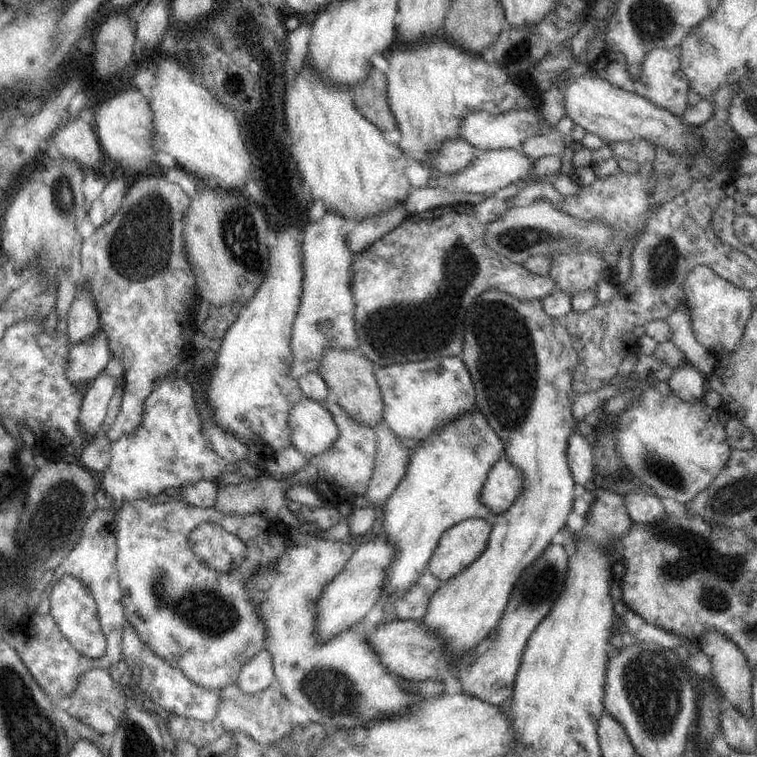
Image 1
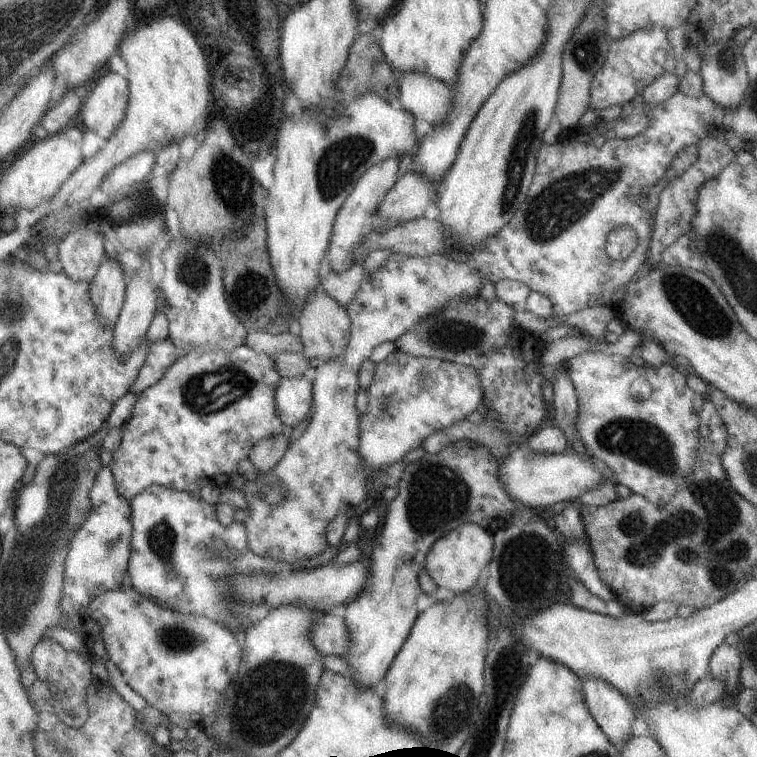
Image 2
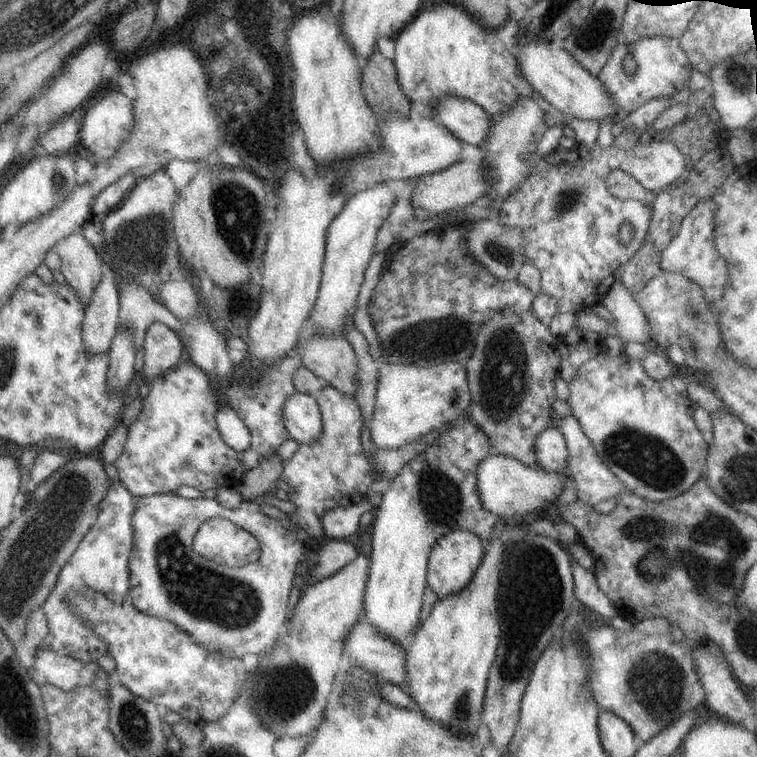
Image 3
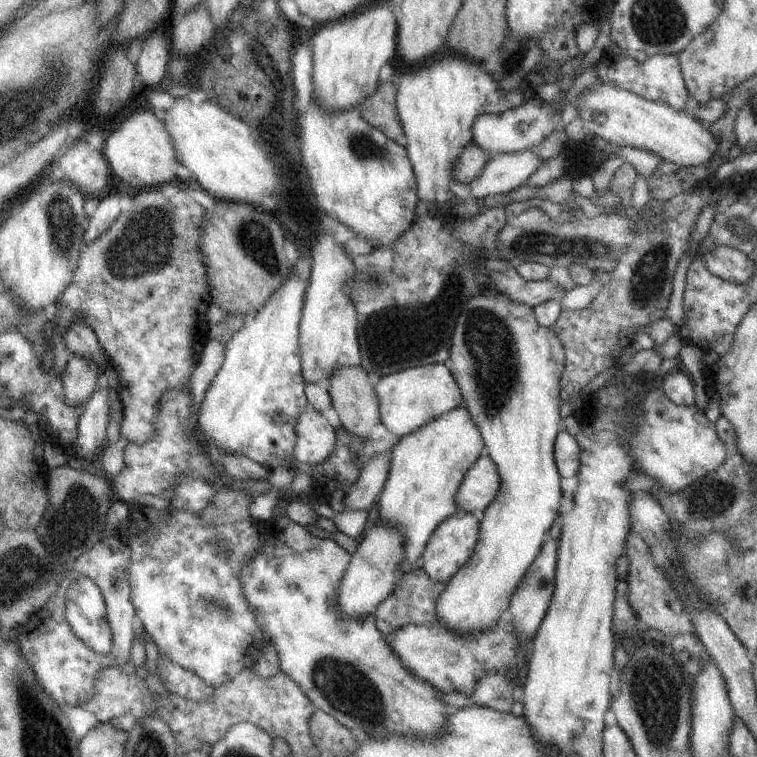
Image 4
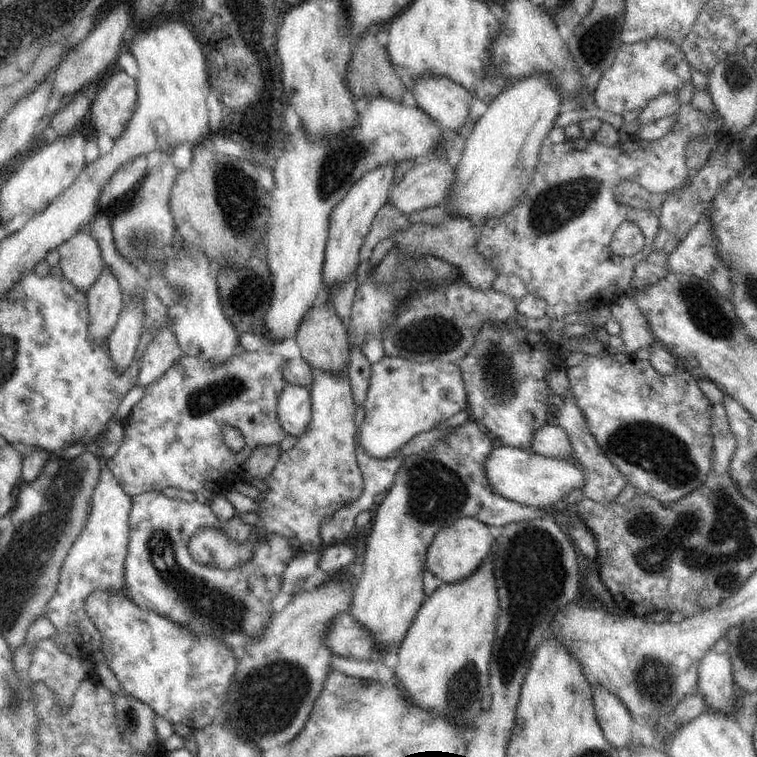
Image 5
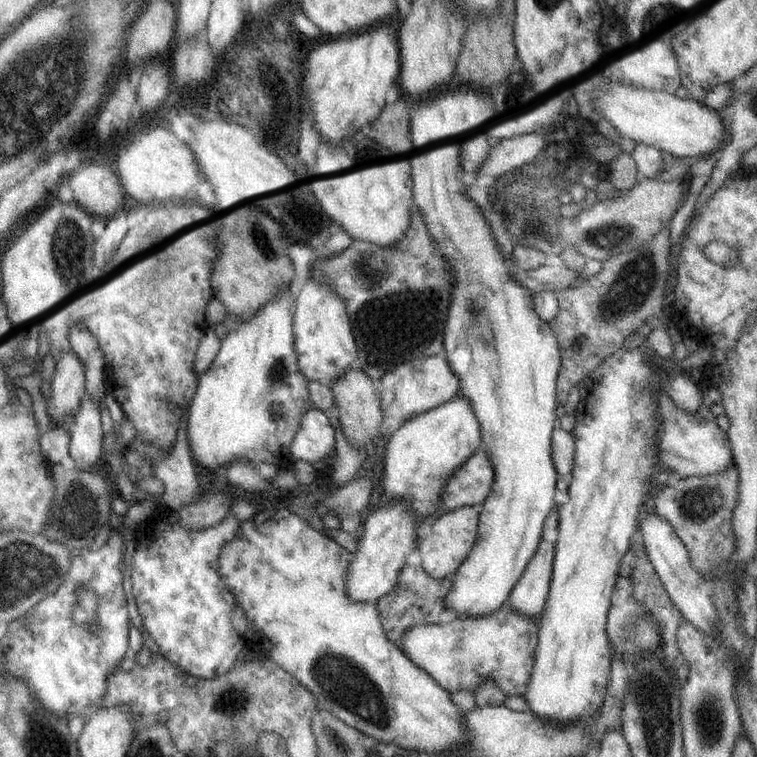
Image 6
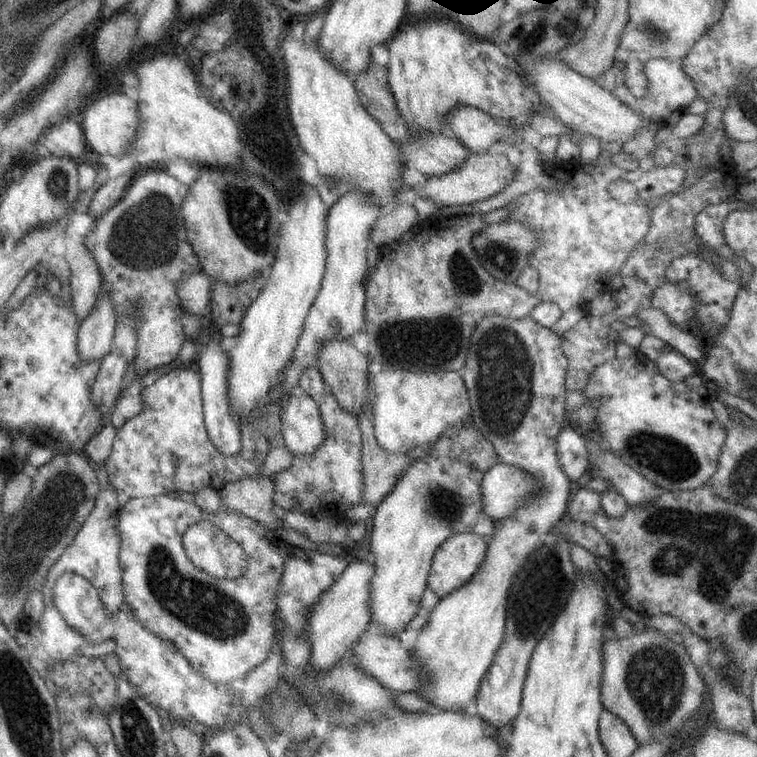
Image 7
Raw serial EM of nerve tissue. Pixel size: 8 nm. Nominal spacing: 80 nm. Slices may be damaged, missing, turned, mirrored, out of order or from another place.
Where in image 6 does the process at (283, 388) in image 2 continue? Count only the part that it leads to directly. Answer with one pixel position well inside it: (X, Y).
(313, 442)

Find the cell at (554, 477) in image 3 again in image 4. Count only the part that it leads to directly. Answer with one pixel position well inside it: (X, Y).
(480, 483)

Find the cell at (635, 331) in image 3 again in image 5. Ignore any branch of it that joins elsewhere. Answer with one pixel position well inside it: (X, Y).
(635, 335)

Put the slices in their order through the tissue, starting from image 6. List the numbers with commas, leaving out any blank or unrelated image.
6, 4, 1, 7, 3, 5, 2

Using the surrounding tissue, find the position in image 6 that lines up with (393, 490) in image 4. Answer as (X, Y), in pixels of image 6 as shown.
(391, 485)

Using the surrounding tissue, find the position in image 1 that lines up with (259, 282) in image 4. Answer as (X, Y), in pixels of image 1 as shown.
(248, 284)

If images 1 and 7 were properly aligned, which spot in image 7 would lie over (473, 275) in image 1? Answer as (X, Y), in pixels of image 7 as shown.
(474, 292)

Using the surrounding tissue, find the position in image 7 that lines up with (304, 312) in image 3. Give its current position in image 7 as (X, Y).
(312, 296)

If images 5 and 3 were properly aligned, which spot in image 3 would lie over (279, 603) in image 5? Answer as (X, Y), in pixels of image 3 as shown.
(288, 597)

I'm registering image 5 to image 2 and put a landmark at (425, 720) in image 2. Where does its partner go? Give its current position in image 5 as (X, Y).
(431, 710)

